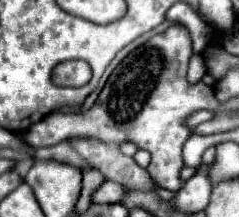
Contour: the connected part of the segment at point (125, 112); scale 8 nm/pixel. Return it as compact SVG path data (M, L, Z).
M179 24L167 28L163 34L153 36L149 42L125 56L125 60L105 82L93 108L79 114L45 116L23 134L23 140L33 148L53 146L73 136L91 136L113 144L131 140L139 148L151 152L151 164L147 166L147 172L155 184L177 192L181 188L181 170L185 166L183 144L187 142L187 136L191 136L191 132L183 126L183 120L195 110L223 108L211 86L203 82L187 82L187 64L191 54L193 48L187 28Z

